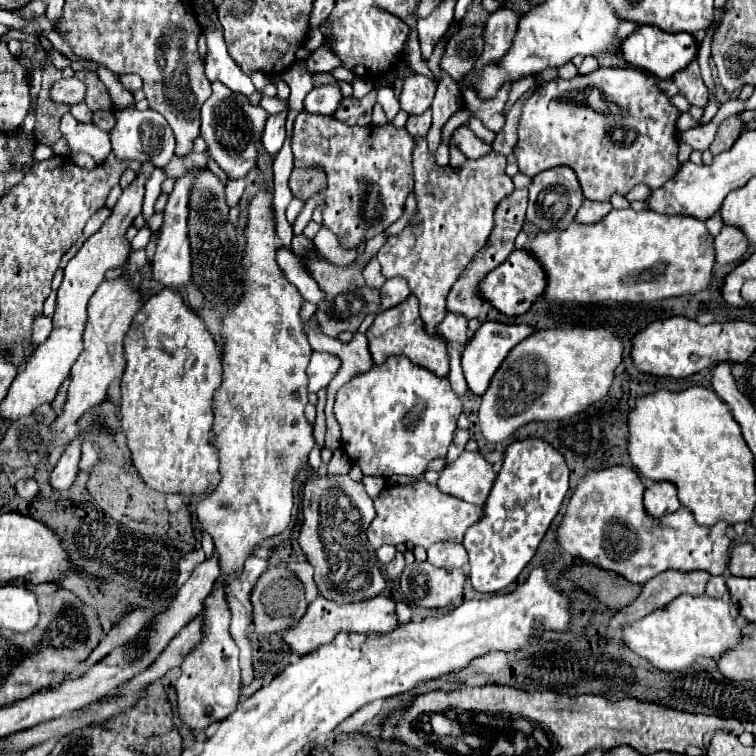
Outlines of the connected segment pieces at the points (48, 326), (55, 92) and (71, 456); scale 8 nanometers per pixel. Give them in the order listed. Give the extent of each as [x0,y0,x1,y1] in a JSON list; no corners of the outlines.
[[32,316,52,346],[50,78,86,104],[50,438,82,490]]

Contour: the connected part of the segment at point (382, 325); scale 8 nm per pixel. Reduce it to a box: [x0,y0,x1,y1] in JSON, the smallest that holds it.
[366,296,448,376]

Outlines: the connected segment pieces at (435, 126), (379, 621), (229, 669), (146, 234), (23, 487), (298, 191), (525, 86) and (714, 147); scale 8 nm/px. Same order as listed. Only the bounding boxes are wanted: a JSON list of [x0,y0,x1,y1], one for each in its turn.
[[426,68,462,152],[286,596,398,654],[176,588,240,730],[130,226,152,254],[14,478,38,500],[290,170,326,200],[503,76,535,114],[710,116,744,156]]

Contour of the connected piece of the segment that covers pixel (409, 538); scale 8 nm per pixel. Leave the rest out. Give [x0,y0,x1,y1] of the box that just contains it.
[366,480,484,548]

